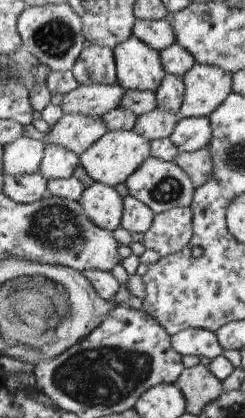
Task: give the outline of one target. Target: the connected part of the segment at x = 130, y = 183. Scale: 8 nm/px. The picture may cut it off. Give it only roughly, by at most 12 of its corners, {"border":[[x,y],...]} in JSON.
{"border":[[148,156],[125,179],[155,214],[191,207],[195,190],[176,163]]}

